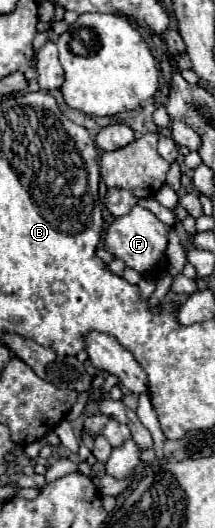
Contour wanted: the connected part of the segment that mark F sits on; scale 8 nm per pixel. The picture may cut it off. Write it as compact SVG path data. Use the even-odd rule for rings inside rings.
M134 206L126 216L114 218L108 224L106 234L104 234L104 248L110 254L114 254L114 258L120 258L126 264L126 268L136 270L142 276L156 274L162 270L160 262L164 260L166 244L168 244L166 224L162 224L150 210L146 210L142 206Z

